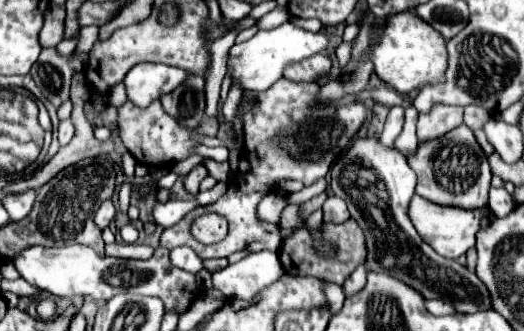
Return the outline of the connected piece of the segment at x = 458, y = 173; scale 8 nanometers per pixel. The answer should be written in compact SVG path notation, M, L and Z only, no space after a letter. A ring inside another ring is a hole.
M461 125L437 141L429 141L417 147L417 153L409 157L411 169L417 173L417 195L423 199L459 207L459 209L481 209L487 205L487 193L491 183L491 169L487 155L477 145L471 129Z

